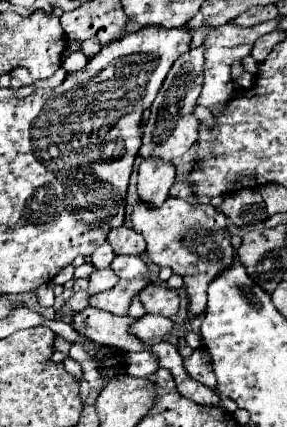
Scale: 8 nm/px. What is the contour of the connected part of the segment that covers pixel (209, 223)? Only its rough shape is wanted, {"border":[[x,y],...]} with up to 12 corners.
{"border":[[138,201],[146,255],[184,279],[190,313],[234,263],[226,217],[212,205]]}

